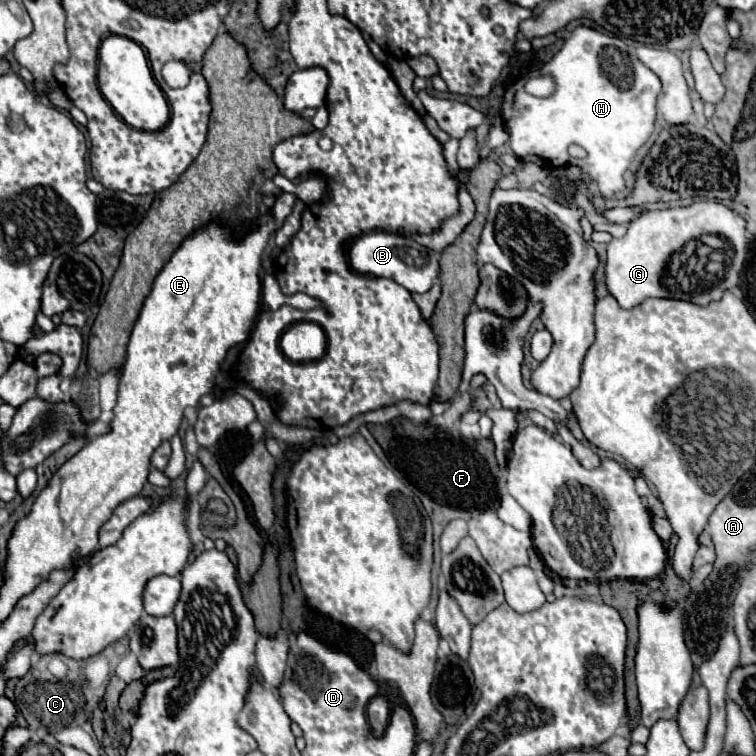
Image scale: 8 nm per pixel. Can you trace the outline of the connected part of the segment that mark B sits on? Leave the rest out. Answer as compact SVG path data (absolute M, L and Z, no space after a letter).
M367 232L355 240L349 252L351 268L359 274L391 278L409 292L427 292L439 274L439 254L421 244L389 232Z

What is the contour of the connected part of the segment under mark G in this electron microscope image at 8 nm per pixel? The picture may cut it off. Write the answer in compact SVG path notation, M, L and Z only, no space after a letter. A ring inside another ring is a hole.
M697 200L691 206L677 206L665 210L649 210L635 218L629 224L629 230L623 238L613 238L607 246L607 288L609 294L617 298L621 308L633 308L641 304L645 298L681 298L695 304L709 304L719 300L721 294L739 284L739 272L743 268L747 254L747 228L743 216L737 216L729 206L719 200ZM703 234L727 234L727 240L733 244L737 256L733 264L725 270L725 280L719 280L715 286L691 286L689 288L667 288L663 284L663 276L667 264L675 252Z

